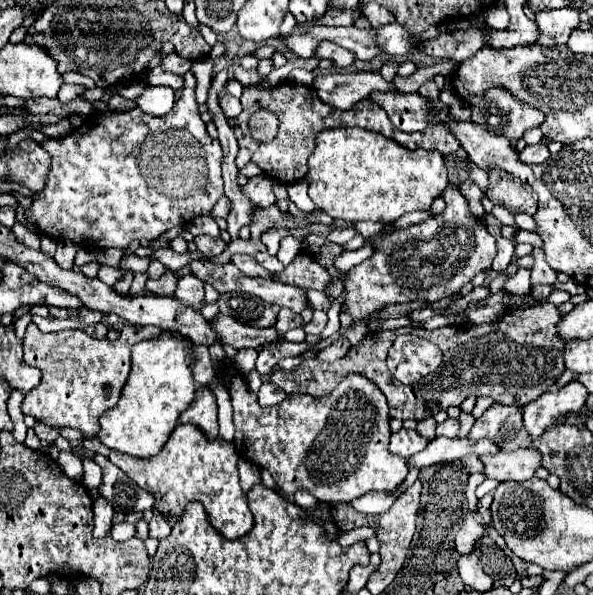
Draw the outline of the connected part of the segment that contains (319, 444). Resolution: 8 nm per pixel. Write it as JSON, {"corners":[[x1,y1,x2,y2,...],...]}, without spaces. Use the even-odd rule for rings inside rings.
{"corners":[[226,359,220,367,222,379,228,387,230,401,234,407,234,445,240,455,248,461,264,467,272,473,278,489,292,497,296,491,306,489,318,501,324,503,348,503,368,491,390,491,398,487,408,475,408,461,396,457,388,451,388,441,392,437,390,411,384,393,362,375,348,375,328,397,308,397,302,393,288,395,280,405,260,407,256,397,248,391,244,379,232,373,232,363]]}

